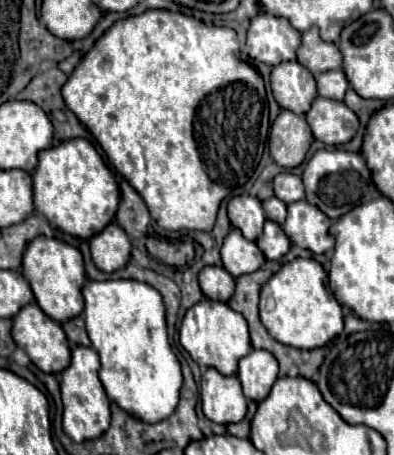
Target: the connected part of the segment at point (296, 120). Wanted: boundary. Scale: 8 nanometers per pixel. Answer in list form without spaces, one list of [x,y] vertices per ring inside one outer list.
[[[281,110],[269,134],[269,152],[275,164],[283,168],[299,166],[305,160],[311,142],[311,128],[303,116]]]

